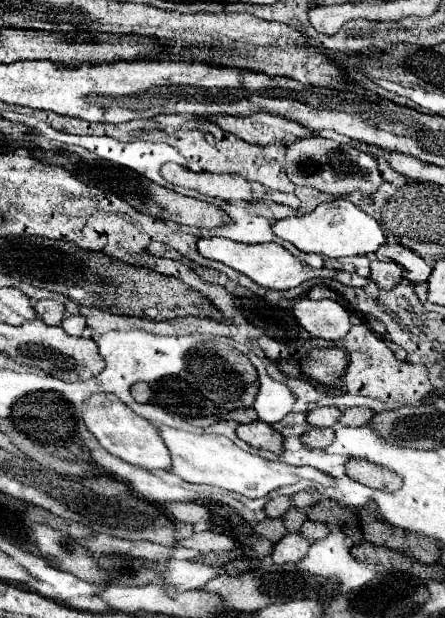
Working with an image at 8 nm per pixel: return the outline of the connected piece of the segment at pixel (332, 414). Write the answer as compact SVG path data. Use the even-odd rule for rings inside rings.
M318 407L308 413L308 423L314 427L334 427L338 423L342 411L338 407Z

